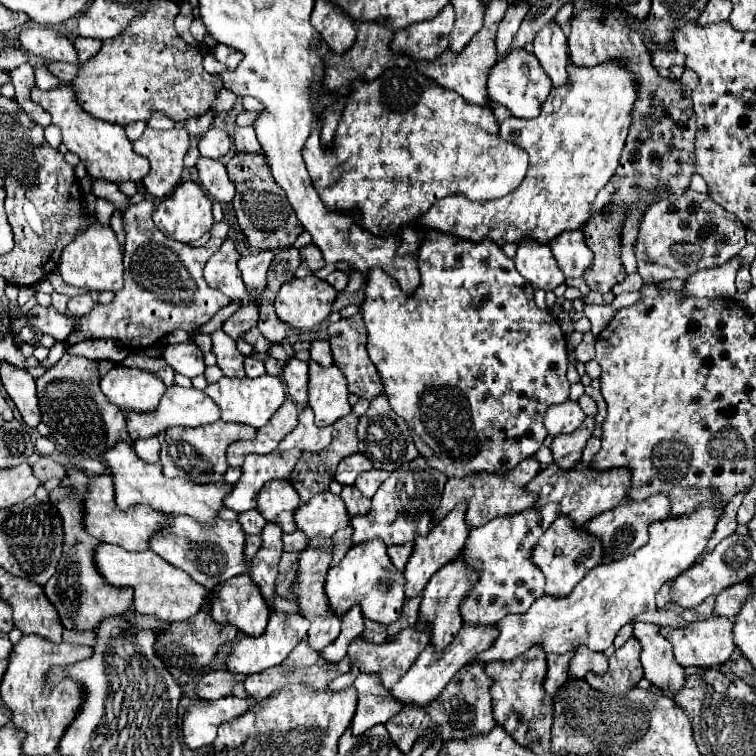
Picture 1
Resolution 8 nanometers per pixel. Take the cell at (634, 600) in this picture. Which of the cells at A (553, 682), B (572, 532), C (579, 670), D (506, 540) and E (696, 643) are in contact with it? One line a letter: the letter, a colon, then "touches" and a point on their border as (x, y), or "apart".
A: touches (561, 653)
B: touches (575, 585)
C: touches (589, 648)
D: touches (520, 613)
E: apart

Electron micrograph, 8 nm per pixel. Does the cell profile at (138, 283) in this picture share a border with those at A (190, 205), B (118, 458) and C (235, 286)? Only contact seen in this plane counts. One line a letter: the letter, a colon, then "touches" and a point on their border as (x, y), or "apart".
A: touches (163, 233)
B: apart
C: touches (205, 279)

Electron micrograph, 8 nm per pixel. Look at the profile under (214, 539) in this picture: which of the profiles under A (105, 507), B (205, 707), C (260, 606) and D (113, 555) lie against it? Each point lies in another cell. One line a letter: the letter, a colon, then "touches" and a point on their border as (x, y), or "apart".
A: touches (162, 532)
B: apart
C: touches (228, 580)
D: touches (180, 569)

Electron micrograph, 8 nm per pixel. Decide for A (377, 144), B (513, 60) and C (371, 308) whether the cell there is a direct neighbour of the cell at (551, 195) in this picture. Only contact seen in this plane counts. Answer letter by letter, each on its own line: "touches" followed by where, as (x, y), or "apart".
A: touches (492, 198)
B: touches (539, 109)
C: touches (464, 238)

